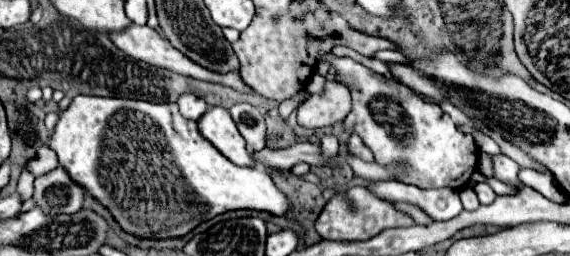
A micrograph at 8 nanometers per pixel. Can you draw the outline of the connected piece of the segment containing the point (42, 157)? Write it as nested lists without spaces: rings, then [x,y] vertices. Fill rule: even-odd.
[[[41,147],[37,155],[27,163],[27,171],[31,171],[35,177],[41,177],[57,167],[59,167],[59,161],[55,159],[55,153],[49,147]]]

